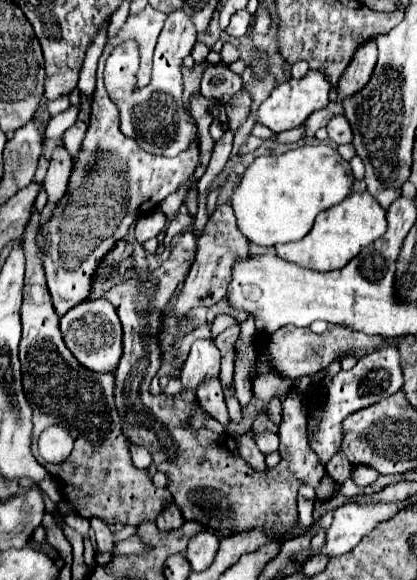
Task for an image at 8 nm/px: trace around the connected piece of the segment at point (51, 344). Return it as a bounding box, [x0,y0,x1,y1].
[20,212,172,526]

